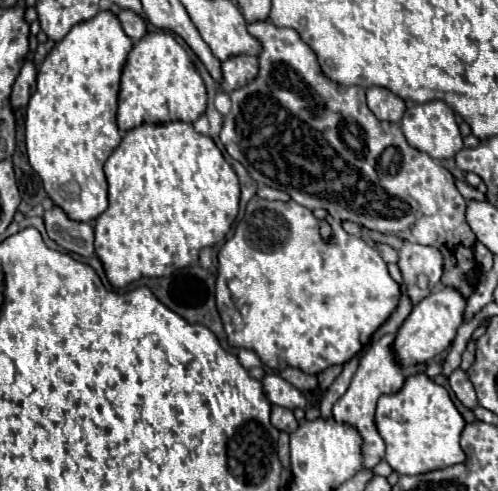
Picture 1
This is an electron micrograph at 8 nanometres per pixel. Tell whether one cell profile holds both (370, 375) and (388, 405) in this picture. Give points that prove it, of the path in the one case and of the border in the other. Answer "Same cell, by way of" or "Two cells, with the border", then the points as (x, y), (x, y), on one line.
Two cells, with the border (383, 460), (385, 443), (376, 427), (375, 420), (377, 402), (382, 395), (401, 391), (408, 374)

